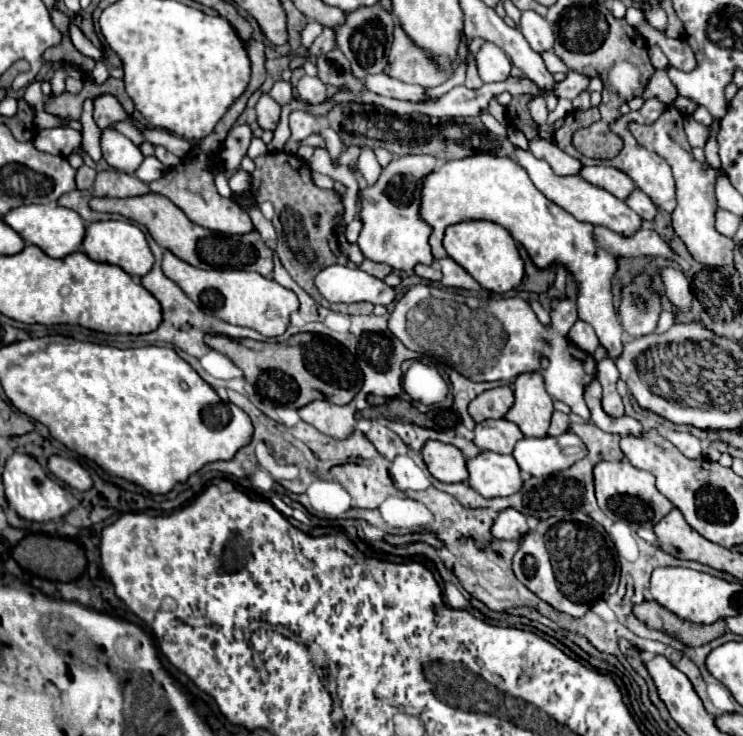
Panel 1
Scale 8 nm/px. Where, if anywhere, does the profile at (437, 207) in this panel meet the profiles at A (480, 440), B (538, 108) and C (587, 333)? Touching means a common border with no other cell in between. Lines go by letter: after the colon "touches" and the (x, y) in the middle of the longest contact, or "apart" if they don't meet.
A: apart
B: apart
C: touches (592, 328)

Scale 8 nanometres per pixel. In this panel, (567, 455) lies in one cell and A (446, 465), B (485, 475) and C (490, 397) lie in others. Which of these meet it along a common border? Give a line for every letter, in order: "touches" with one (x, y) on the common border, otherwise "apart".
A: apart
B: touches (517, 466)
C: apart

